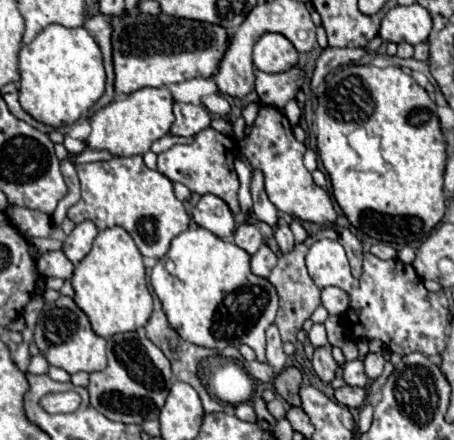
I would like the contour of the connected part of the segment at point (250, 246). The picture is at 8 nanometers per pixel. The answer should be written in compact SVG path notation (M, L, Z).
M240 224L234 232L234 244L238 248L242 248L244 252L248 252L250 256L258 252L258 248L262 246L262 236L260 230L252 224Z

